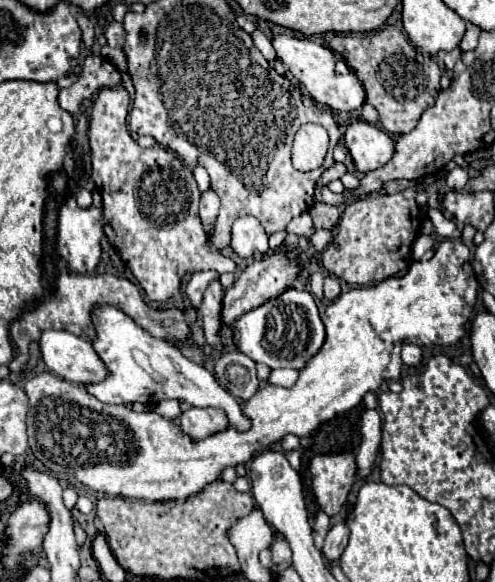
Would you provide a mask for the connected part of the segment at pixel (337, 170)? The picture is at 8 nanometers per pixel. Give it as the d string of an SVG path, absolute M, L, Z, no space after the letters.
M335 163L333 167L329 167L329 169L321 175L321 179L317 181L317 187L323 187L323 185L327 185L327 183L333 181L333 179L341 179L347 171L349 171L349 169L347 169L345 163Z

